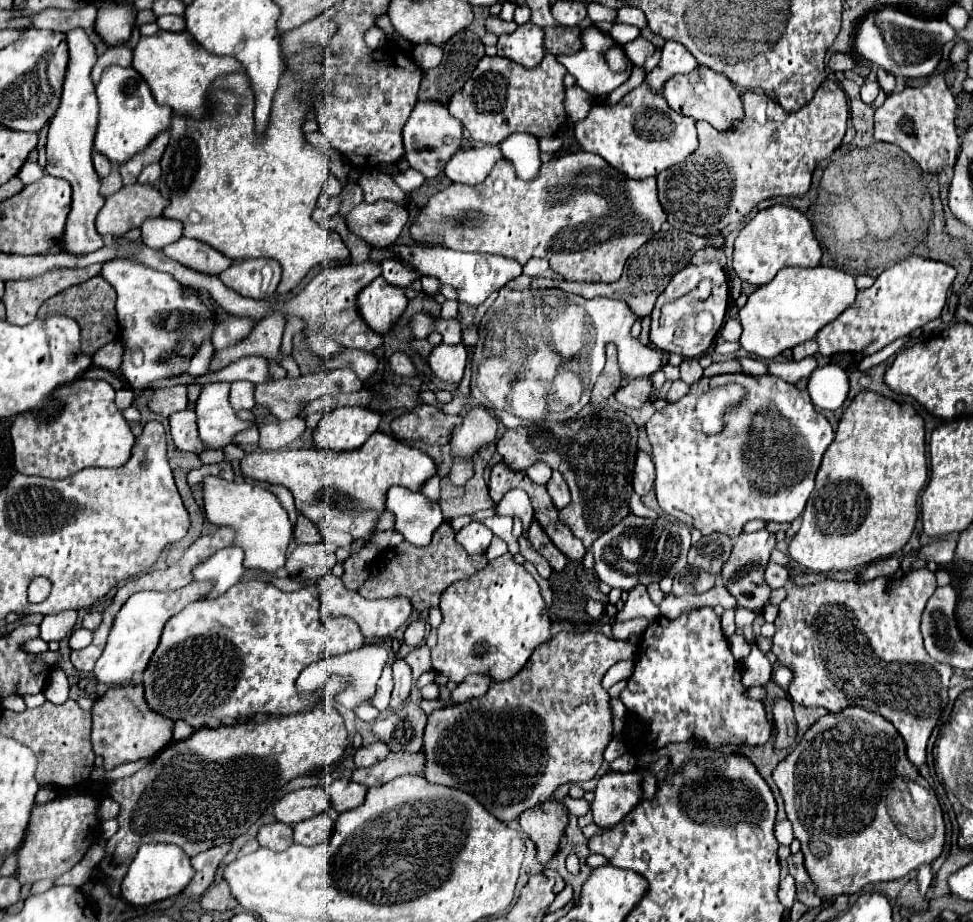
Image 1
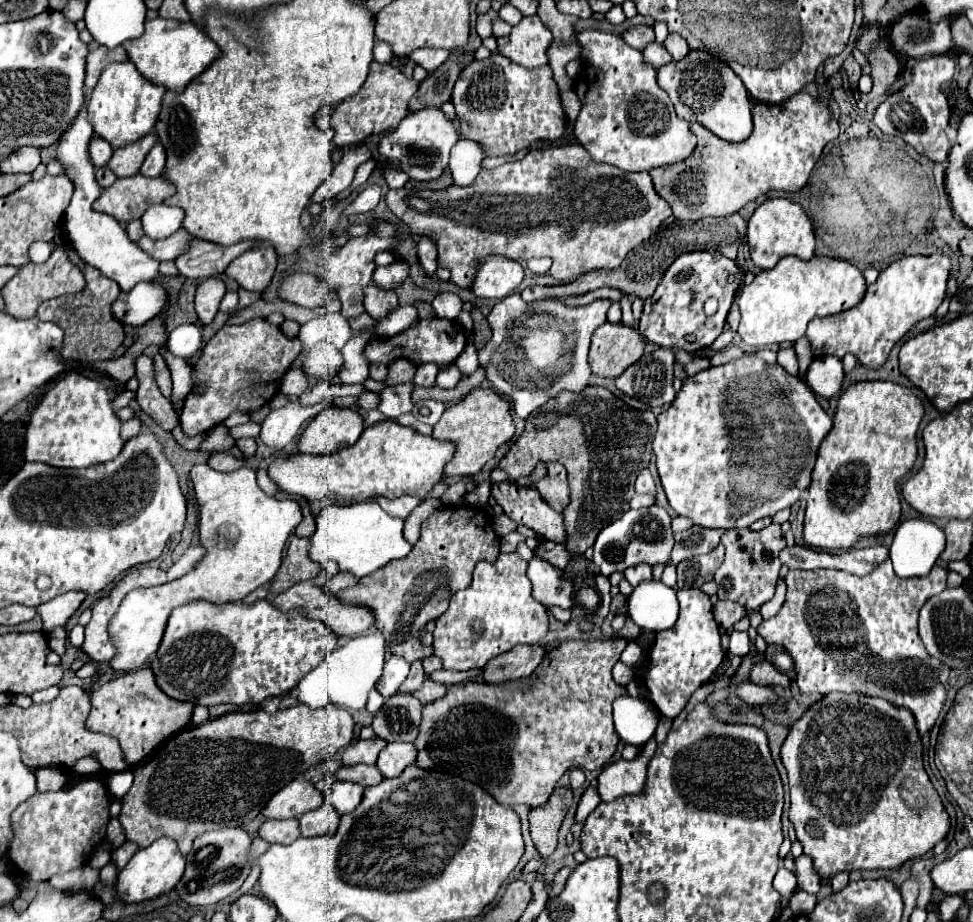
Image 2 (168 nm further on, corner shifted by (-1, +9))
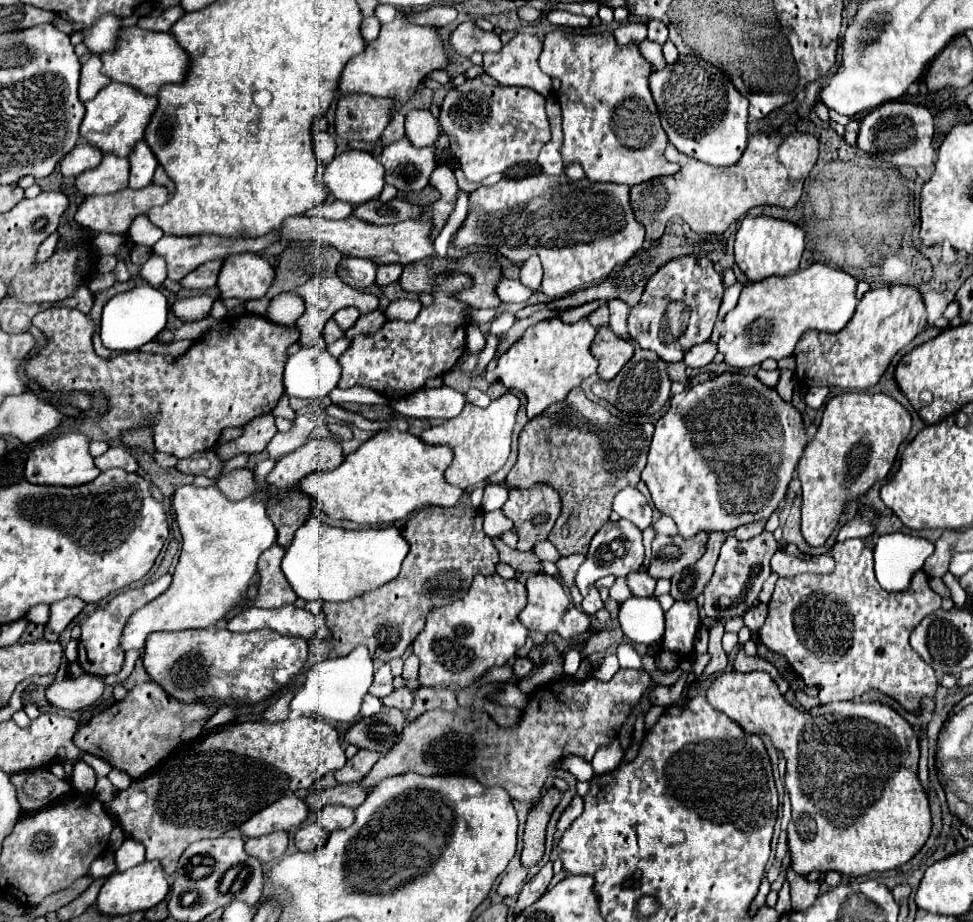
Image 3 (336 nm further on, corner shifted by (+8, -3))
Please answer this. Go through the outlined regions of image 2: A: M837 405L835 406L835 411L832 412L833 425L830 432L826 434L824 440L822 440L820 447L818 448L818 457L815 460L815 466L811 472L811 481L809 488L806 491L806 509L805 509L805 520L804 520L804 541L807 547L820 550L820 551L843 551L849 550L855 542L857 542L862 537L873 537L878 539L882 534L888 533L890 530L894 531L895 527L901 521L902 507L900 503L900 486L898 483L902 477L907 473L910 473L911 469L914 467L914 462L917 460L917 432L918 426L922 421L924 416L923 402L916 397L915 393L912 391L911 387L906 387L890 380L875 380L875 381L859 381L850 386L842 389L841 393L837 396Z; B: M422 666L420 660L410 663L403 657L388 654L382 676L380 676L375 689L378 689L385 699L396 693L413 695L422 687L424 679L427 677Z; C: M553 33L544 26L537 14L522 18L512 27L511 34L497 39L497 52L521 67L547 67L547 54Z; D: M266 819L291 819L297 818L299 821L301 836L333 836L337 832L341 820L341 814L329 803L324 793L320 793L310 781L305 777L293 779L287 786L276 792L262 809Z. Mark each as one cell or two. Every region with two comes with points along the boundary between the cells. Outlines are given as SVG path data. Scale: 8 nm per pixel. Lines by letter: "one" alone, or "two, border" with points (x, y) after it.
A: one
B: two, border (411, 663), (406, 677), (398, 687), (398, 692)
C: one
D: two, border (326, 798), (315, 808), (304, 812), (297, 819)

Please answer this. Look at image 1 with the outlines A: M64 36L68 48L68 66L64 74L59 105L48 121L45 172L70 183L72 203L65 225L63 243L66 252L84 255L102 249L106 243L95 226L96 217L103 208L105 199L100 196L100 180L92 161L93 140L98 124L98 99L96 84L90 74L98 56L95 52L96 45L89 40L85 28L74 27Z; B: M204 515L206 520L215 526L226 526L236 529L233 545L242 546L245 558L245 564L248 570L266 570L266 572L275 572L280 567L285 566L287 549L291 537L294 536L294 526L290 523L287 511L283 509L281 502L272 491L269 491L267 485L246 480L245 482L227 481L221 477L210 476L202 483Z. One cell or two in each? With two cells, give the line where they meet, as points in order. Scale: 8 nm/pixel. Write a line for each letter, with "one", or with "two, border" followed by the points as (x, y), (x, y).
A: one
B: one

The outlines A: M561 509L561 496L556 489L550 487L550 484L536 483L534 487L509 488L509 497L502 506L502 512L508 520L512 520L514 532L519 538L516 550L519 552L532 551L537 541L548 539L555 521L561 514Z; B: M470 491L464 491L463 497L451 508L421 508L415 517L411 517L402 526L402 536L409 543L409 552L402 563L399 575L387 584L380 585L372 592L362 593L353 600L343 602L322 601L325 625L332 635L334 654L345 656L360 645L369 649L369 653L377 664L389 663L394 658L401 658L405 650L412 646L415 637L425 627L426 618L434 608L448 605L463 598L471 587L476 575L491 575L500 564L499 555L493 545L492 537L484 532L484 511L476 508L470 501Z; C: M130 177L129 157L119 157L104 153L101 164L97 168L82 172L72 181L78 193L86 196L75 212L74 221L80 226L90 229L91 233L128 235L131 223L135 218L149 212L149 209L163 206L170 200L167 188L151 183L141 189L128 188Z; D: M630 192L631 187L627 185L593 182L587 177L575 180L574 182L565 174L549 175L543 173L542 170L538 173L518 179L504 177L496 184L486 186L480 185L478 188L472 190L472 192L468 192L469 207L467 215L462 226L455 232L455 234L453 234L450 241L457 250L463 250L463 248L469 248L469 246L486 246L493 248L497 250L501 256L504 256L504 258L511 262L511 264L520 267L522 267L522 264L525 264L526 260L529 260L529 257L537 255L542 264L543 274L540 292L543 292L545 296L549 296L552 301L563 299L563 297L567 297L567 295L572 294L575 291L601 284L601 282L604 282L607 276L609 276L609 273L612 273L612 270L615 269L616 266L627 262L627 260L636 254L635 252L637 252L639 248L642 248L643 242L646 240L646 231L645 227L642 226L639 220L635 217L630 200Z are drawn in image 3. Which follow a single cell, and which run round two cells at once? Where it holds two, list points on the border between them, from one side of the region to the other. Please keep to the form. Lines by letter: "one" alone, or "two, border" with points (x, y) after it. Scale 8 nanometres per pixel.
A: one
B: one
C: two, border (127, 187), (110, 193), (86, 196)
D: one

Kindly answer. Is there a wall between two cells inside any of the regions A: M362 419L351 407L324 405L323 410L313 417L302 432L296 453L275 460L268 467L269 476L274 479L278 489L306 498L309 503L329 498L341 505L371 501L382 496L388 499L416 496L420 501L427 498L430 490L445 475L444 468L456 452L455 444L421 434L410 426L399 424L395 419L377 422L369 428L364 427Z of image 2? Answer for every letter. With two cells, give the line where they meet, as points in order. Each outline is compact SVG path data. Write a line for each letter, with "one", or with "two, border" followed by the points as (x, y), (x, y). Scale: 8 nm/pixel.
A: two, border (365, 429), (356, 441), (338, 448), (328, 455), (296, 453)

